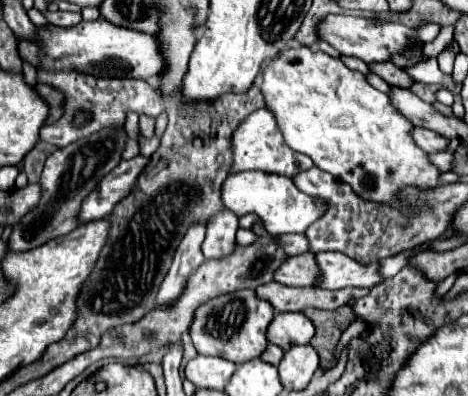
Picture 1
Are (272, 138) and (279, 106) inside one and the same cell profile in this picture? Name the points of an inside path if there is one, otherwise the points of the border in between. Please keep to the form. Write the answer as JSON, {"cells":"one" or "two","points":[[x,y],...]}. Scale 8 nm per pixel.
{"cells":"two","points":[[266,108],[275,117],[288,147],[298,153],[311,157],[314,166]]}

